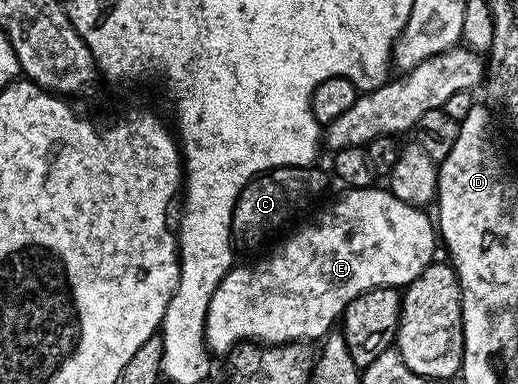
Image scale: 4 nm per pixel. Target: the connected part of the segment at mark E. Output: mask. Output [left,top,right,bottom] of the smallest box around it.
[204,187,438,354]

